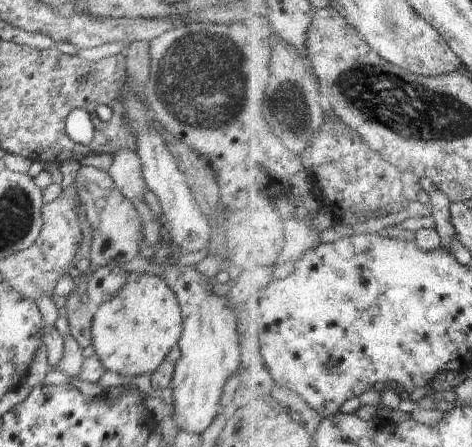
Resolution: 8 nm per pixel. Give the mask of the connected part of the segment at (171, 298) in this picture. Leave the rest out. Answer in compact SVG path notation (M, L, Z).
M128 273L125 285L93 312L91 335L95 353L106 371L123 377L152 374L178 345L183 316L175 292L159 273Z

